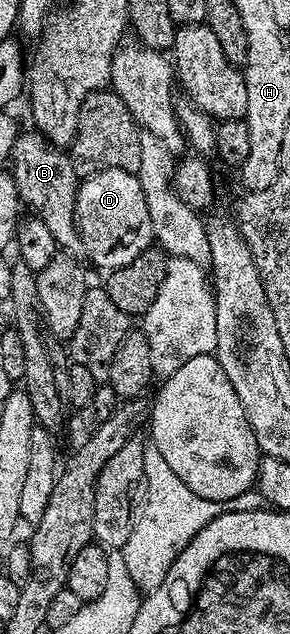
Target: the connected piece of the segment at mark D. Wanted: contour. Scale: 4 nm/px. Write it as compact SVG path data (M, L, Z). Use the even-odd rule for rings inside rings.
M107 169L100 171L94 175L82 178L77 189L77 230L81 236L81 246L84 254L89 254L89 259L97 267L102 267L105 273L119 269L123 265L131 265L131 261L135 261L135 257L139 257L139 253L150 250L154 246L153 226L151 225L151 213L147 213L147 197L143 193L143 185L137 180L136 174L123 169Z

